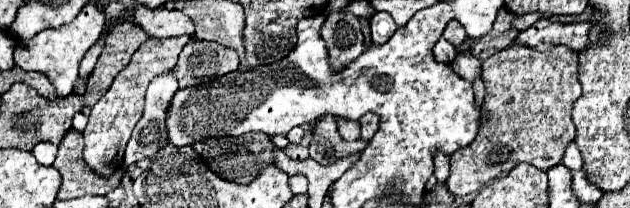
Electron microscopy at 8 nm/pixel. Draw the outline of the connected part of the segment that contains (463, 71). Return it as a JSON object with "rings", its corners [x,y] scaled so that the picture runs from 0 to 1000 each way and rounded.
{"rings":[[[727,250],[727,269],[717,288],[714,317],[727,365],[746,394],[752,394],[752,375],[762,365],[762,288],[756,288],[746,250]]]}

